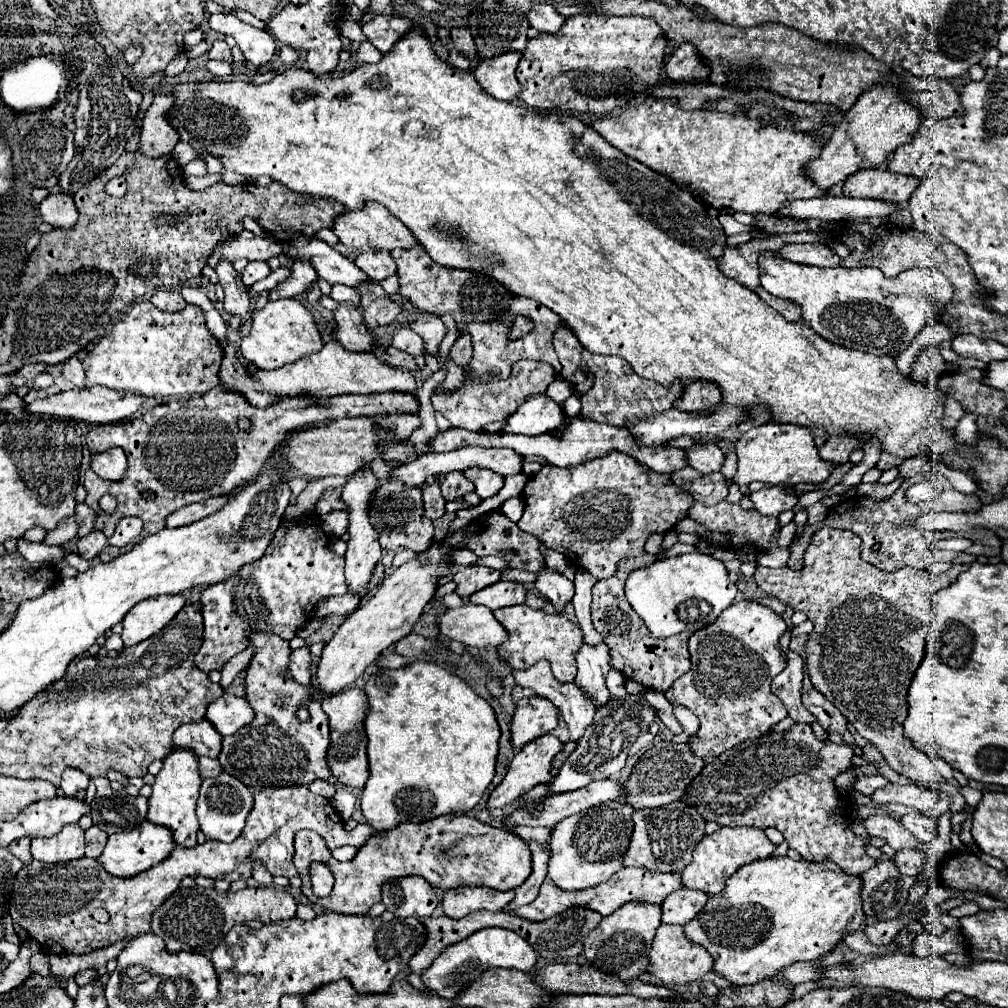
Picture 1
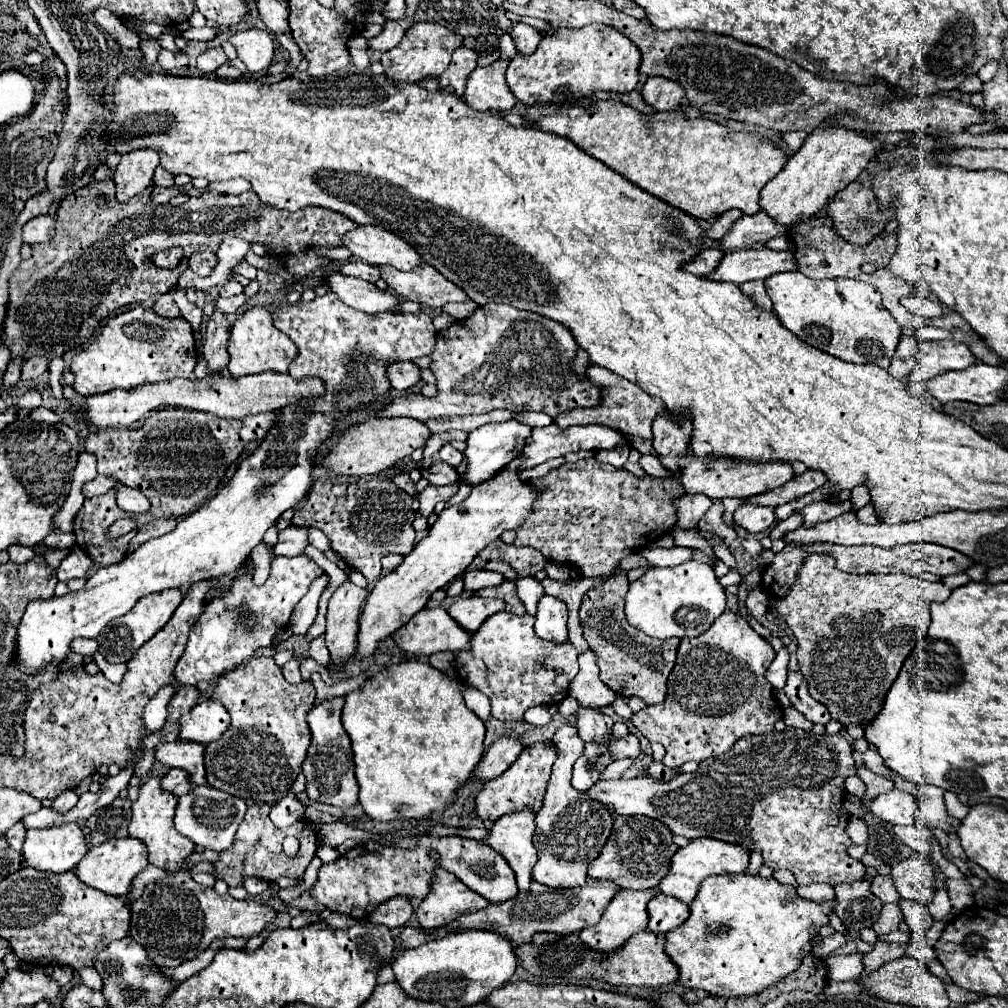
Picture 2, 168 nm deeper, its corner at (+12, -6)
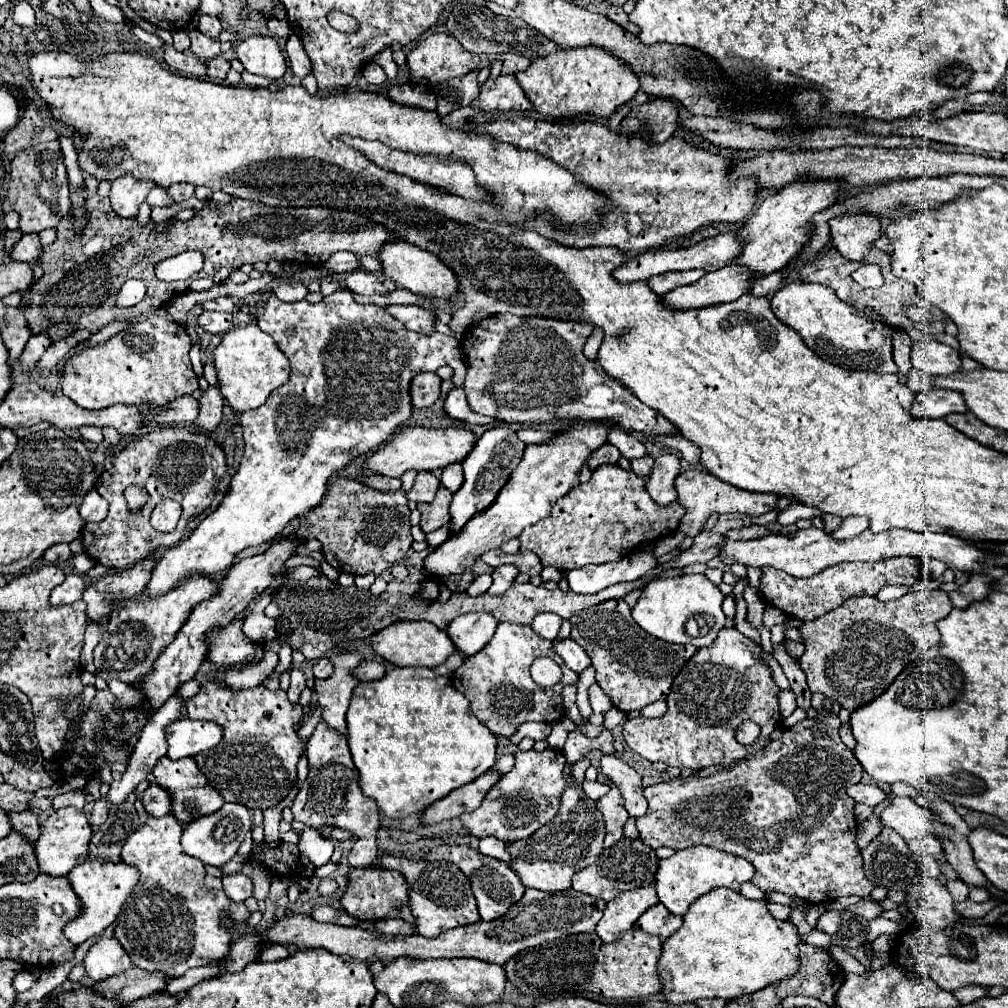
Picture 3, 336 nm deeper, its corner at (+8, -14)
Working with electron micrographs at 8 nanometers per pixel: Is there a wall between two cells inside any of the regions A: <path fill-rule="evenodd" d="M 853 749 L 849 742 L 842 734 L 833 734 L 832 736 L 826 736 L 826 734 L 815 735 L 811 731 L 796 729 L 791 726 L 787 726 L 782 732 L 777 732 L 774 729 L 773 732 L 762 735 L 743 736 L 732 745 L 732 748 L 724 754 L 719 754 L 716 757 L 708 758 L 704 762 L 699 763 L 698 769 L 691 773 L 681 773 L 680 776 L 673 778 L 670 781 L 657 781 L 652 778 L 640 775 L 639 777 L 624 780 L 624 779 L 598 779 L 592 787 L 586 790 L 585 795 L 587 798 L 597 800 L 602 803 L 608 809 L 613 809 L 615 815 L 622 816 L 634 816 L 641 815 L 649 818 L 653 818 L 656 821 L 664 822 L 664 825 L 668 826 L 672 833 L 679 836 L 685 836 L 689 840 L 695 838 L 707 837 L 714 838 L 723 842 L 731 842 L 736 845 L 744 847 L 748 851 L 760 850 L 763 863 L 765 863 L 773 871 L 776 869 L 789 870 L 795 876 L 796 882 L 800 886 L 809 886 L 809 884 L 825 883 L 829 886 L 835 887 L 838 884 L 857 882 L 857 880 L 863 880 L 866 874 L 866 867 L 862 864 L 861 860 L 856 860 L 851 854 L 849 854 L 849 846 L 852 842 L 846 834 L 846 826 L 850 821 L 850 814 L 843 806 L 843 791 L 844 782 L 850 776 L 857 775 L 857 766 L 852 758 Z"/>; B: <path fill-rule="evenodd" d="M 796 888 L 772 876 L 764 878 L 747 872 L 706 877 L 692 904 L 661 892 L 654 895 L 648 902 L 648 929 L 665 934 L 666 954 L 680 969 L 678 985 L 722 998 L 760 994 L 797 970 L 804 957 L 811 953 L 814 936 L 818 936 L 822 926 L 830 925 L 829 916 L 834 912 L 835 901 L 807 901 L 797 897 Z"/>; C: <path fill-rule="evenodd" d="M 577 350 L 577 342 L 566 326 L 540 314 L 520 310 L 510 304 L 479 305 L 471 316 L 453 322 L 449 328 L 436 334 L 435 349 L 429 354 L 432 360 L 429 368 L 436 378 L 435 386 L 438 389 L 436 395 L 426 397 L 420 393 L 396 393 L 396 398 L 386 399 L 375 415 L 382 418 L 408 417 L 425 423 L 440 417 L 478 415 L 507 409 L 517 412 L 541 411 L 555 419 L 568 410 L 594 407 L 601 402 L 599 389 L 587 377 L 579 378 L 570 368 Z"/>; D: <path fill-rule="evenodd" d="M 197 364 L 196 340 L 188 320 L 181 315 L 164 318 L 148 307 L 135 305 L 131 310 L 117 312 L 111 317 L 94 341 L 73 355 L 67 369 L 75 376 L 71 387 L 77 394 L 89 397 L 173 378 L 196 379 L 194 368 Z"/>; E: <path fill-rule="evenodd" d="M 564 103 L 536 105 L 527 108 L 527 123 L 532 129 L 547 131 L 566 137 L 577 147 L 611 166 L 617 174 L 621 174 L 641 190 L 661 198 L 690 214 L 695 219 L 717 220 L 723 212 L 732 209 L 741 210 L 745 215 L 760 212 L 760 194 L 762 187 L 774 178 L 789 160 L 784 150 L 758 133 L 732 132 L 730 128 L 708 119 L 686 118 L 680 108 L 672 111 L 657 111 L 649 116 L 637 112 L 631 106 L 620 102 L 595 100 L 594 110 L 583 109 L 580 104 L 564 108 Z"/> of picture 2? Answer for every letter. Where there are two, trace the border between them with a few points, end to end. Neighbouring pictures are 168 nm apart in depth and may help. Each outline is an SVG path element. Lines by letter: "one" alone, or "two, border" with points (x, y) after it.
A: one
B: two, border (689, 904), (689, 916), (665, 935)
C: one
D: one
E: one

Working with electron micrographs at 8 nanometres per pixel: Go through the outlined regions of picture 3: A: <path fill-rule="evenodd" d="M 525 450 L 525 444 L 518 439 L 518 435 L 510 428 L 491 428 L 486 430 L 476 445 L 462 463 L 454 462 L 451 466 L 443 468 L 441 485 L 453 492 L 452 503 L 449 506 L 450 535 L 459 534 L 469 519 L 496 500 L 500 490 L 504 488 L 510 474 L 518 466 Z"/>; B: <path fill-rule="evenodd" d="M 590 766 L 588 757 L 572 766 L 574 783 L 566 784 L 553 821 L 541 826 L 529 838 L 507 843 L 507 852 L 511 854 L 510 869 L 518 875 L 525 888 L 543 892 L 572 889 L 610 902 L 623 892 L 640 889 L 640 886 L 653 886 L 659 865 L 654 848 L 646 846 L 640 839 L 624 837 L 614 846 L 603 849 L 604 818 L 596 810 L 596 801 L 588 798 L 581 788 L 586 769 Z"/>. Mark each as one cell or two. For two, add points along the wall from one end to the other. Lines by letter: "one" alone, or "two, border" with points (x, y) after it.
A: two, border (461, 463), (463, 481), (453, 493)
B: two, border (603, 849), (594, 862), (585, 865), (573, 874), (571, 888)

